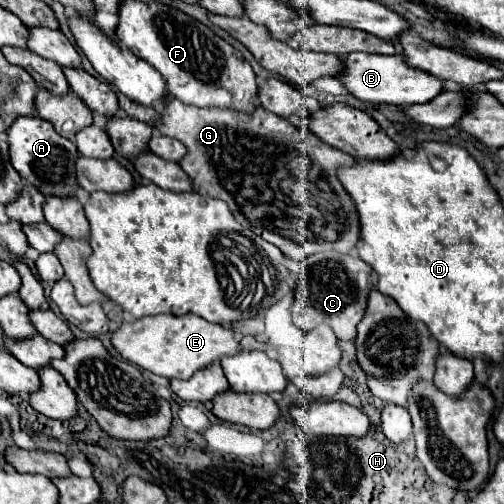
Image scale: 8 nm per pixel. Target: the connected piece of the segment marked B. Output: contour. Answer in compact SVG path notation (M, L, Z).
M354 52L346 56L346 74L342 74L342 82L358 100L370 104L396 104L396 106L412 106L430 102L444 90L444 82L424 70L406 66L402 54L394 56L380 56L380 54L366 54Z

